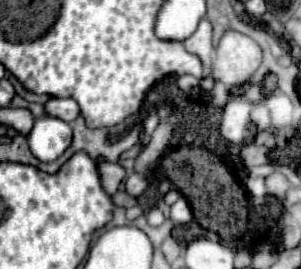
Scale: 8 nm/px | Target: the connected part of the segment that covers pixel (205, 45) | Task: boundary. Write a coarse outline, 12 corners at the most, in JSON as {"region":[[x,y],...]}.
{"region":[[204,18],[184,42],[202,60],[202,78],[212,72],[212,26]]}

